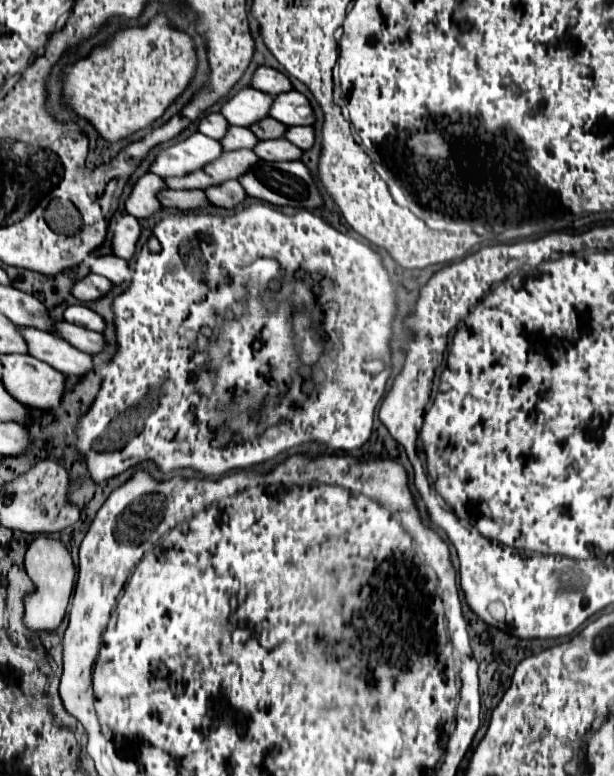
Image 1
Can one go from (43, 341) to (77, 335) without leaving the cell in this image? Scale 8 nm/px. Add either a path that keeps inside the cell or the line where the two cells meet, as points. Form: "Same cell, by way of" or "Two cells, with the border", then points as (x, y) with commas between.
Two cells, with the border (57, 333), (67, 340), (69, 344), (75, 346), (75, 348), (93, 355)

